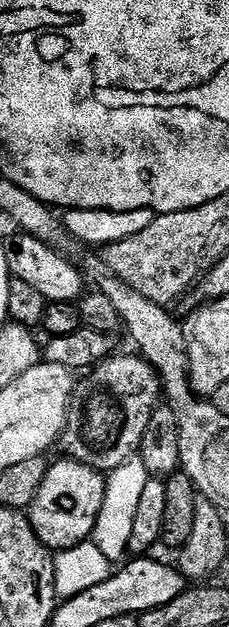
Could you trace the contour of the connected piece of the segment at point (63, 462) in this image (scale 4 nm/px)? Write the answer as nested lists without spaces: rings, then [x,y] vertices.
[[[60,457],[57,463],[49,466],[30,506],[32,531],[49,551],[59,553],[91,540],[103,505],[105,484],[106,479],[101,472],[67,457]]]

